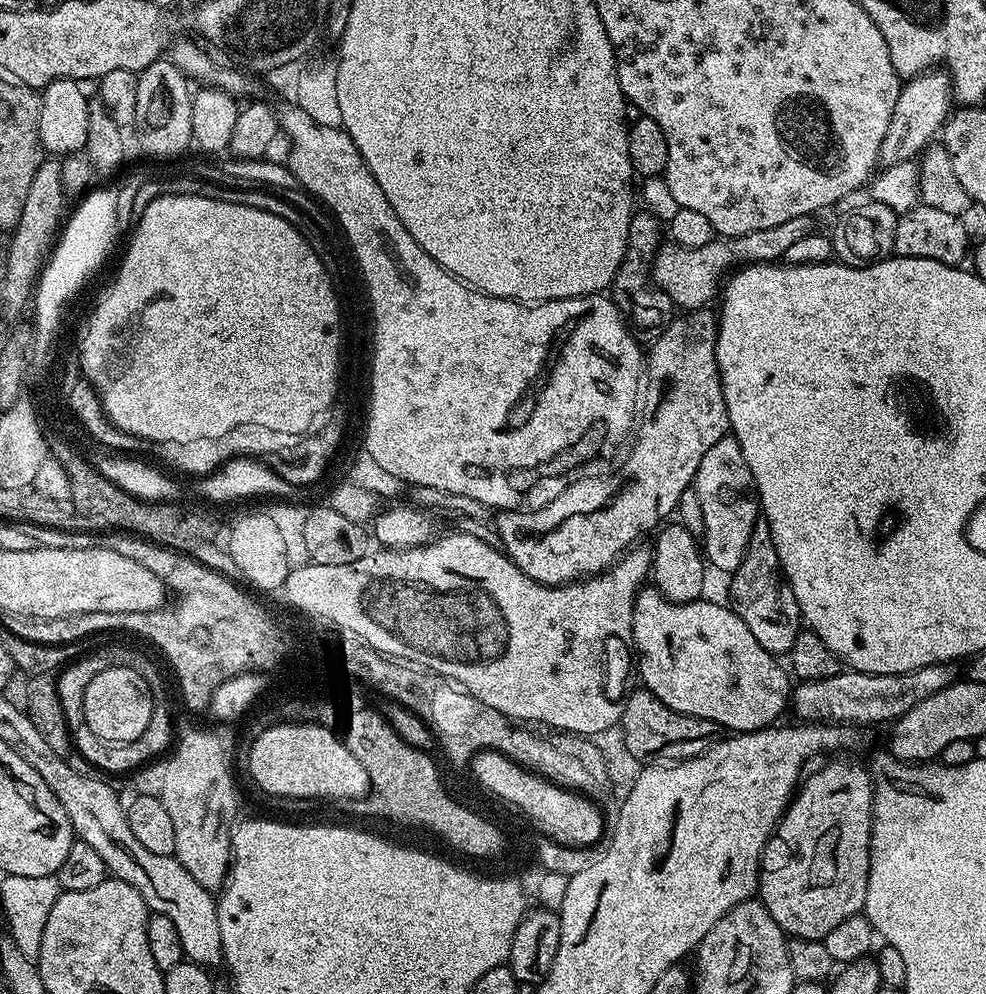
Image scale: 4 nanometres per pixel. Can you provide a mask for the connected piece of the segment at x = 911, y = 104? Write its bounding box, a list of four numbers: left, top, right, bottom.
[879,70,953,168]

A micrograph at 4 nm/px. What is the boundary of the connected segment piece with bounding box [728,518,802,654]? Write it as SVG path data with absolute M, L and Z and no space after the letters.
M762 518L754 522L750 546L746 546L746 558L742 558L742 566L738 566L738 570L731 573L730 580L730 607L738 614L738 618L742 618L742 622L746 622L746 626L750 626L750 634L754 634L754 638L758 638L758 642L762 642L768 652L791 653L794 638L802 630L800 607L780 570L778 550L774 546L770 526Z

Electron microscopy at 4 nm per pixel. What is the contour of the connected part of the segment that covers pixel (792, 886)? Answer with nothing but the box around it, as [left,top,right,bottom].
[758,758,872,940]

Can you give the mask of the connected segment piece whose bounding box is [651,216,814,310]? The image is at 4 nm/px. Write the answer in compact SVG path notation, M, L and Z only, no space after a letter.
M799 216L790 218L790 222L782 222L778 226L770 226L770 230L754 230L745 236L735 238L713 238L706 246L697 248L687 248L678 246L671 242L661 243L660 250L656 254L656 259L652 262L652 279L660 291L665 292L672 299L673 305L680 310L695 310L705 307L709 302L708 299L717 295L722 281L729 275L733 266L745 264L766 264L769 262L783 261L787 248L791 244L797 243L802 238L806 238L814 230L812 216Z

